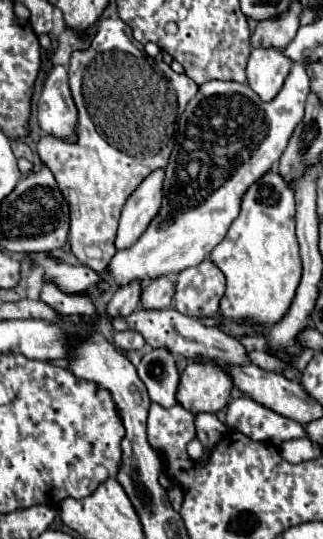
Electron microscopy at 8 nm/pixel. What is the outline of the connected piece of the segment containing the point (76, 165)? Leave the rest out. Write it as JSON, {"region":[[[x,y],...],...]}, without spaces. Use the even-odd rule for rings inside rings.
{"region":[[[102,19],[96,27],[96,35],[86,51],[74,51],[70,59],[70,91],[74,103],[78,105],[78,143],[70,145],[56,137],[42,137],[38,141],[38,155],[42,163],[54,173],[64,199],[70,205],[70,245],[72,253],[96,273],[108,273],[110,259],[116,255],[114,239],[118,229],[120,211],[126,199],[136,191],[136,187],[156,169],[168,165],[172,151],[172,135],[176,131],[176,121],[184,113],[188,101],[196,95],[198,85],[186,75],[178,75],[170,65],[160,61],[160,71],[156,59],[148,57],[146,51],[134,41],[130,27],[118,19]],[[86,247],[100,247],[102,259],[90,259]]]}

